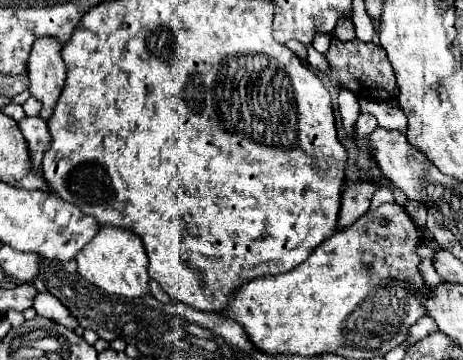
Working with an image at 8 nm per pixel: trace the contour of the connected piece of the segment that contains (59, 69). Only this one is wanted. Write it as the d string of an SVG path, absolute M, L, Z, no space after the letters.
M41 37L33 43L33 51L29 53L29 79L31 79L31 95L43 101L43 109L39 113L41 119L49 119L55 107L55 101L65 83L65 63L61 59L63 43L53 37Z

